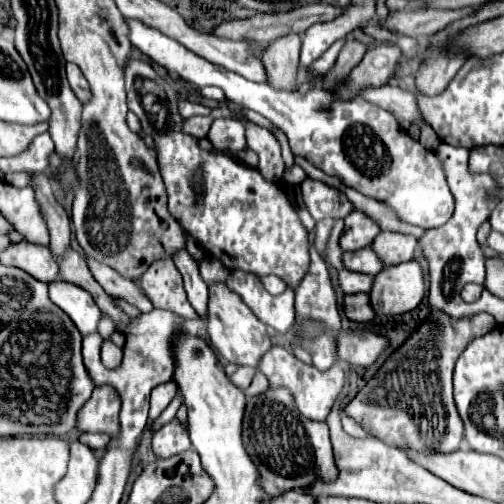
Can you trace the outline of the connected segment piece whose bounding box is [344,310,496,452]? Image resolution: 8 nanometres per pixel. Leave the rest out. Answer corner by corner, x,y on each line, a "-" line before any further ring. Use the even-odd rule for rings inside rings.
432,310
344,410
360,422
364,430
388,446
410,444
422,452
458,450
464,430
452,398
452,370
468,342
486,334
494,326
496,320
490,314
448,318
448,314
440,310

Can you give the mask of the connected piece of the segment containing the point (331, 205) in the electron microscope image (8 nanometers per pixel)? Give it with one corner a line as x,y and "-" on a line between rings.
306,178
300,184
300,190
302,190
302,200
314,220
344,218
352,210
352,202
342,192
338,192
332,186
326,186
324,182

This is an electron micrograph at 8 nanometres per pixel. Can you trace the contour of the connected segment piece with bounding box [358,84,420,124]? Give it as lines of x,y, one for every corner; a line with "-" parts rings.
384,84
380,88
366,86
358,96
370,104
376,104
376,106
392,112
398,118
398,122
406,120
406,122
414,124
414,120
420,118
416,98
410,92
400,90
398,86
392,86
392,84

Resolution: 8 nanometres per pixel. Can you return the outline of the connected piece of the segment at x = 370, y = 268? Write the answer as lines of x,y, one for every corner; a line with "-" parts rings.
364,248
364,250
356,250
356,252
346,252
344,254
344,264
348,270
356,270
356,272
364,272
370,276
376,276
382,268
384,262
376,256
376,252
372,252
372,248

